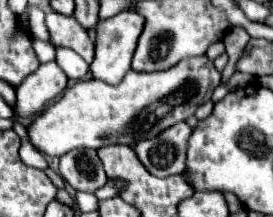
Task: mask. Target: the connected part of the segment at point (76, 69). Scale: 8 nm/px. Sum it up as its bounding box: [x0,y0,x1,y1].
[56,50,88,80]

